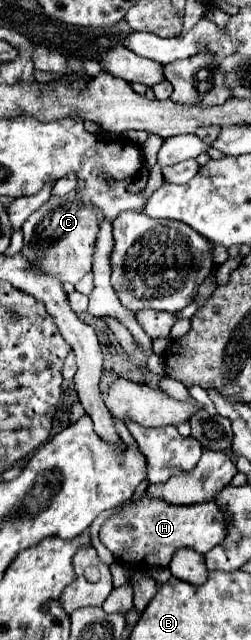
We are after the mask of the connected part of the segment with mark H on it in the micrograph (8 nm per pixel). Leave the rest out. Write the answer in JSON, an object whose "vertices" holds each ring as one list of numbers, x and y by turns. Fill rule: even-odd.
{"vertices":[[142,497,132,505,124,507,118,515,114,515,102,525,100,541,112,551,118,563,166,567,176,549,192,547,198,553,208,553,214,545,224,541,226,533,228,533,228,519,224,515,224,509,220,509,216,501,176,507,164,503,162,499]]}

